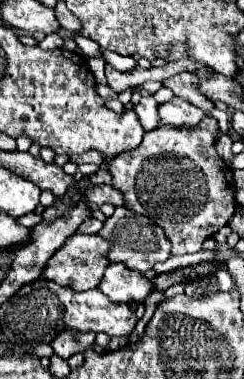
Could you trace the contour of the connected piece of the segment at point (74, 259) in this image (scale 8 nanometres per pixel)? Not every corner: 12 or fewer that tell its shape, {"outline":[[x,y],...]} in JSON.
{"outline":[[73,234],[43,278],[77,292],[97,288],[107,242]]}

